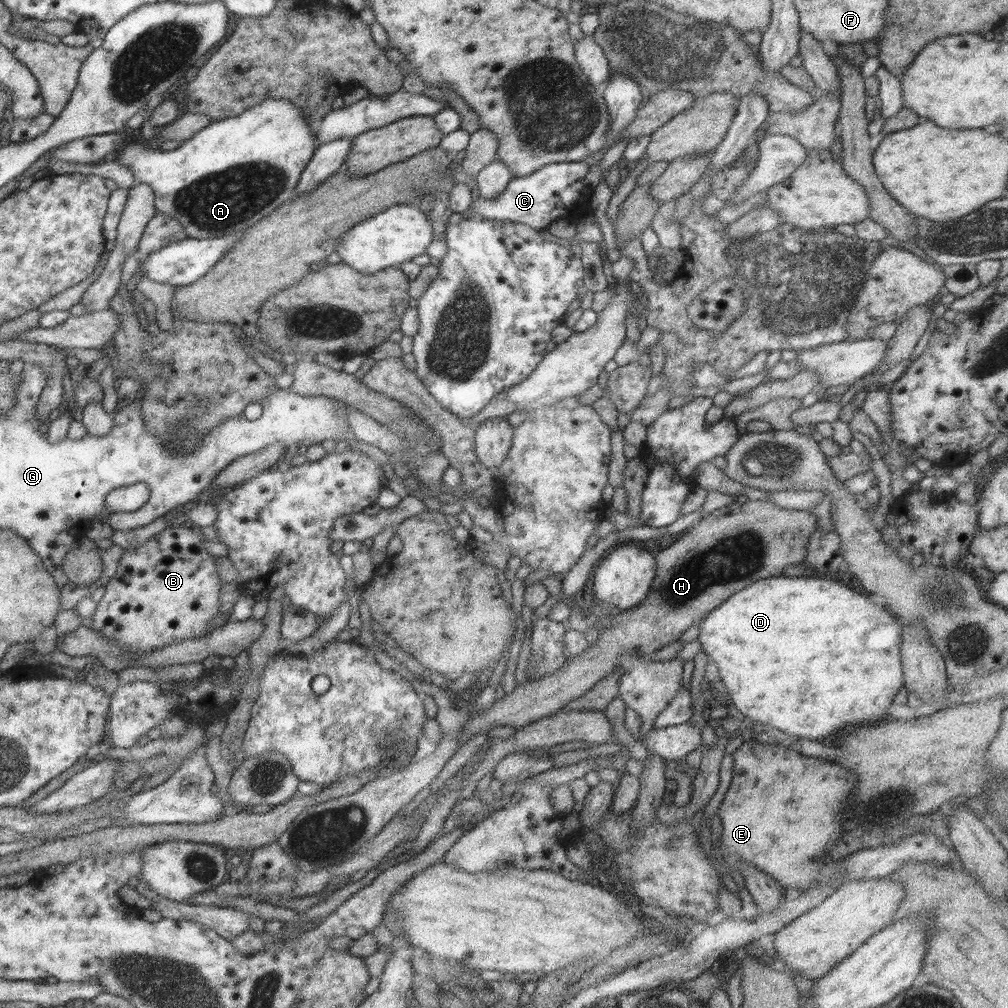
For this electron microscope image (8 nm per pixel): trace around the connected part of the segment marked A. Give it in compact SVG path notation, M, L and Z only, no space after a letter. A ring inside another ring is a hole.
M265 98L260 104L237 114L234 118L224 118L224 120L211 122L208 126L201 128L196 134L193 134L189 139L183 141L181 146L175 148L175 150L162 152L159 149L147 149L145 144L127 144L117 151L117 155L113 161L129 169L132 172L136 184L149 186L149 190L154 194L154 209L157 213L167 214L181 223L181 227L183 227L183 231L185 231L185 236L189 238L206 239L235 235L253 226L259 222L259 220L268 216L273 210L282 206L286 201L290 201L294 198L295 184L297 184L297 180L299 180L301 170L305 168L305 164L309 162L309 158L311 158L317 148L312 126L313 124L311 122L309 122L308 125L306 117L300 112L300 108L296 108L291 102Z

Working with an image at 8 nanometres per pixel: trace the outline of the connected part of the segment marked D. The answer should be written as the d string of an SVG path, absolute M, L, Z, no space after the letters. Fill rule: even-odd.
M780 574L753 582L745 589L735 592L729 599L725 599L717 609L711 610L697 624L700 643L700 652L705 653L707 660L715 663L719 679L725 686L727 693L731 695L731 704L740 712L746 722L758 722L767 728L777 728L788 735L796 736L799 740L821 740L821 738L837 738L839 732L845 728L867 724L869 720L883 720L887 718L885 710L892 703L893 696L904 687L902 682L901 661L899 656L899 644L901 644L901 623L884 610L883 606L877 606L869 601L868 596L855 592L850 587L843 586L835 580L825 578L786 578Z

